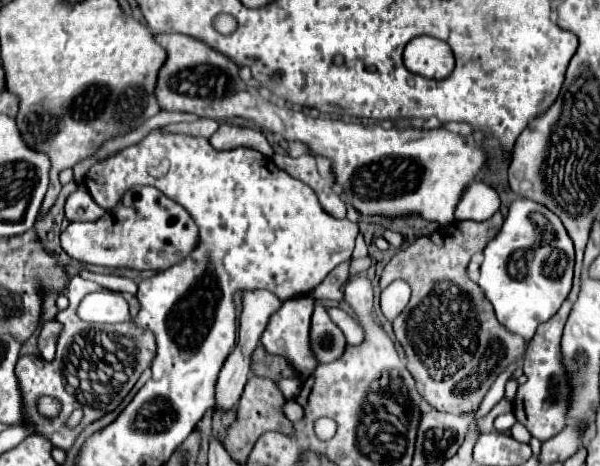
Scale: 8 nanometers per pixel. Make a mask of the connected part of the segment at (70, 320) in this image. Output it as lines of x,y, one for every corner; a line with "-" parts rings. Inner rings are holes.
75,275
70,279
66,287
66,296
69,300
69,306
63,311
59,311
56,319
64,324
62,336
58,338
56,345
56,358
52,362
40,358
40,356
22,356
16,362
16,378
22,390
22,404
24,404
24,422
34,426
34,432
44,436
46,440
50,440
54,446
68,450
78,432
82,432
82,428
94,420
98,420
100,416
104,416
106,412
118,408
118,404
124,400
124,396
132,390
132,386
136,384
136,380
140,378
140,374
150,368
154,356
156,356
156,340
154,334
150,330
144,330
140,326
134,324
134,320
130,322
122,322
122,324
90,324
78,318
76,310
78,310
78,302
90,294
100,290
98,284
84,280
80,282
79,275
-
104,364
108,364
110,370
118,370
124,372
128,376
128,380
114,380
108,378
104,374
-
38,396
54,396
62,402
62,412
48,420
44,416
38,414
36,410
36,398
-
80,408
84,412
80,424
76,428
70,428
64,434
64,420
70,418
72,410

